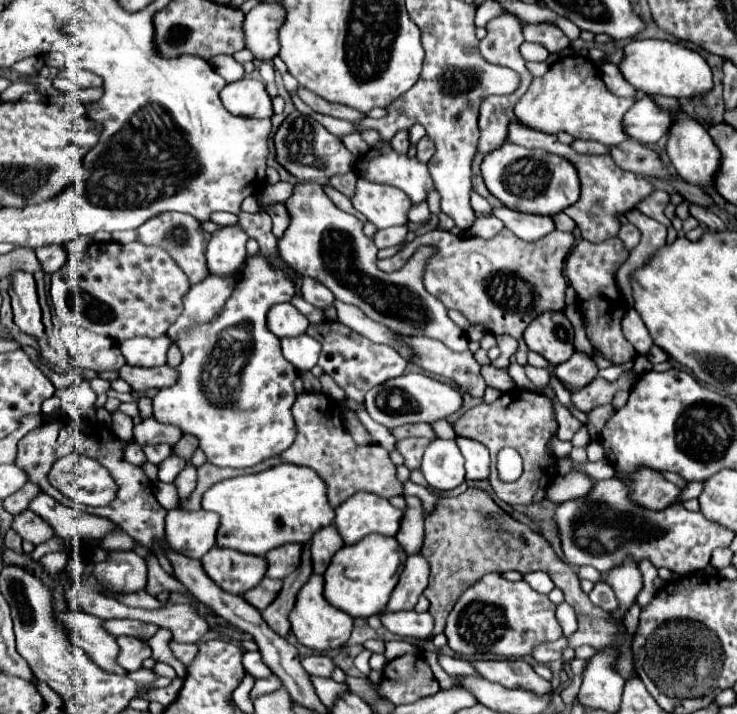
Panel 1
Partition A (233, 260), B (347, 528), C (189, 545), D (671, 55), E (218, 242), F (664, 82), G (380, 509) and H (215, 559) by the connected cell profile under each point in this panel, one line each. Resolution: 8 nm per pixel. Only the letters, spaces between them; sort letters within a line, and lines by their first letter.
A E
B G
C
D F
H

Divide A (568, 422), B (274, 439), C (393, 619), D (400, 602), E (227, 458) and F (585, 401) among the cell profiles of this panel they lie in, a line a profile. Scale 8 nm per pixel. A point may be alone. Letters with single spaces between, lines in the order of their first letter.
A
B E
C
D
F

